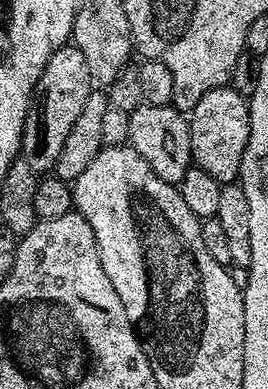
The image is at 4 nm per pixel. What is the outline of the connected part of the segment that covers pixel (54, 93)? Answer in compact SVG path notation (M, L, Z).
M66 44L58 48L47 60L47 68L43 68L43 76L39 76L37 87L33 90L33 100L29 103L29 111L23 124L20 157L38 176L45 176L56 167L59 152L63 152L63 144L67 144L67 136L75 125L79 112L83 112L83 104L87 104L87 96L95 92L95 83L87 68L87 59L79 48Z

